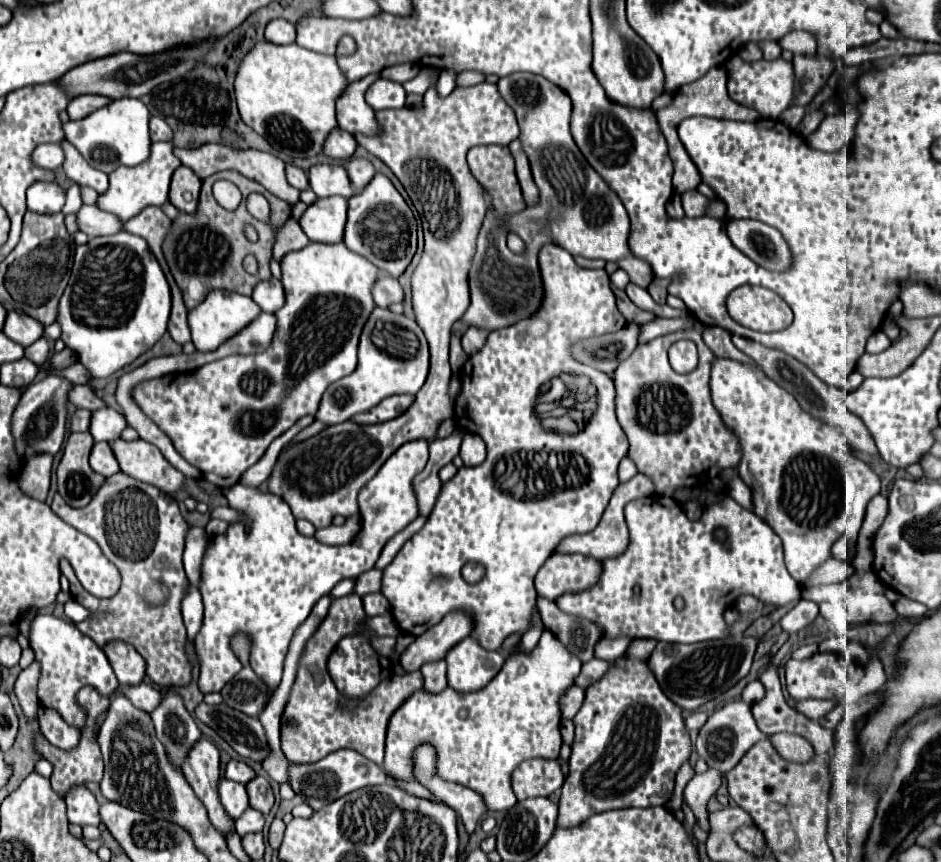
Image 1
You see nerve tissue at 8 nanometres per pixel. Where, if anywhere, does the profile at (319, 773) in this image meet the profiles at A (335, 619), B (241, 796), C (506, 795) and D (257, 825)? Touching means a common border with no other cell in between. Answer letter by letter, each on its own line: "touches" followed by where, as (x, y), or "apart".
A: touches (335, 751)
B: apart
C: touches (384, 771)
D: apart

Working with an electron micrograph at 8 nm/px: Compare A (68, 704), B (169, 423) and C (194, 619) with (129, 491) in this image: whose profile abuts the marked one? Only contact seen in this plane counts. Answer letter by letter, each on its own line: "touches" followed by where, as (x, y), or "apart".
A: touches (88, 637)
B: apart
C: touches (182, 616)

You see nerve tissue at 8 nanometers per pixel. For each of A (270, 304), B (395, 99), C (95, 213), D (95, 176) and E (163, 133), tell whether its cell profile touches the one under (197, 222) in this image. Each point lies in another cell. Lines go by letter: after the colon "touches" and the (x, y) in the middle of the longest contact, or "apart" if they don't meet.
A: touches (259, 283)
B: apart
C: apart
D: apart
E: apart

